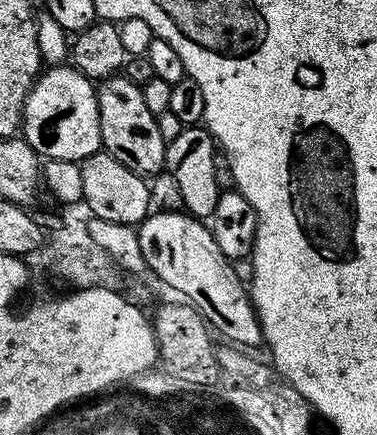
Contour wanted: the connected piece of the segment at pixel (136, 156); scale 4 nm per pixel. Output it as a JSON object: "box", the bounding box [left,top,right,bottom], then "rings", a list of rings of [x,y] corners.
{"box":[96,73,166,175],"rings":[[[123,73],[114,74],[96,86],[96,99],[100,117],[100,144],[106,153],[138,175],[161,173],[165,169],[166,143],[162,132],[158,132],[156,115],[146,108],[142,86],[130,81]]]}

